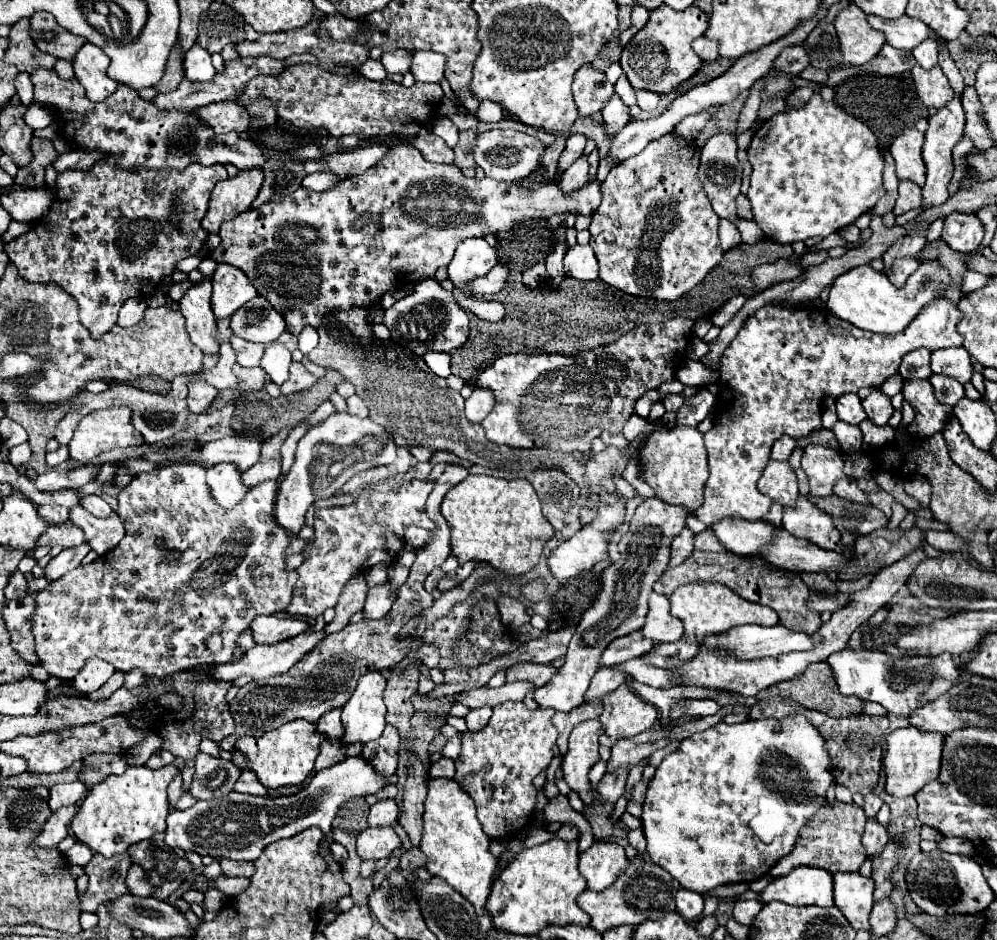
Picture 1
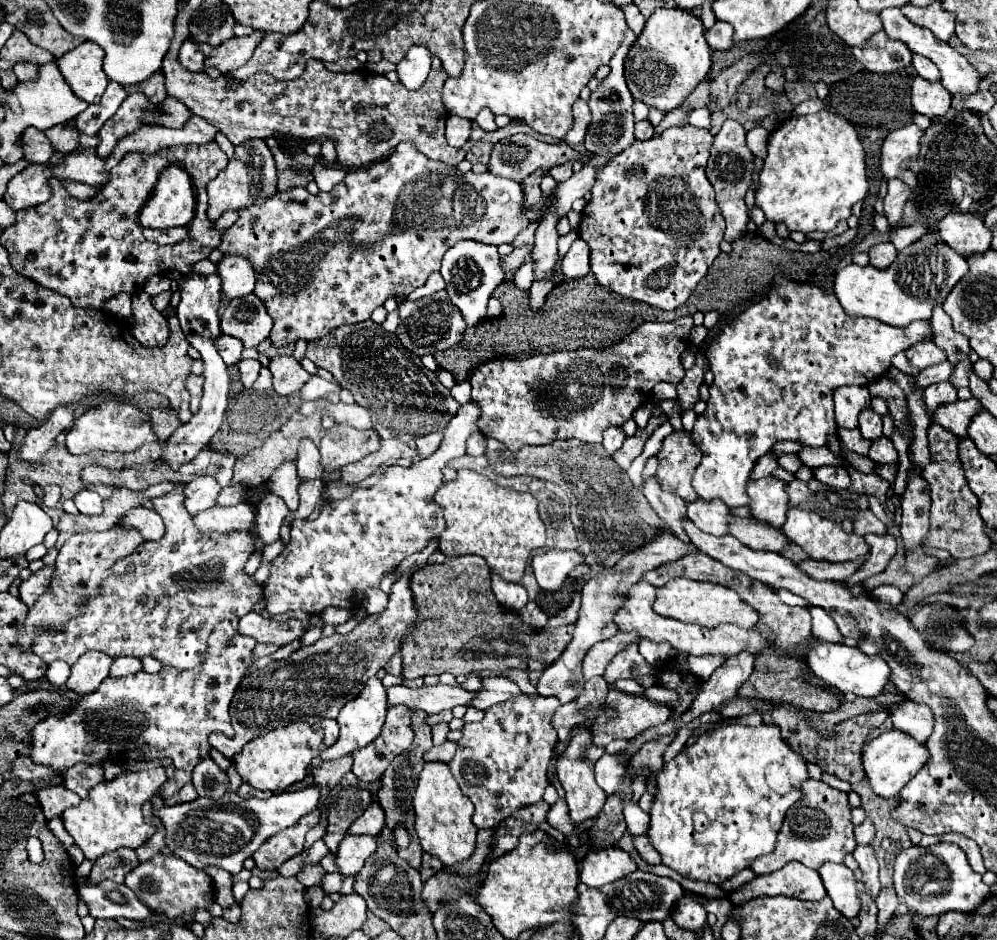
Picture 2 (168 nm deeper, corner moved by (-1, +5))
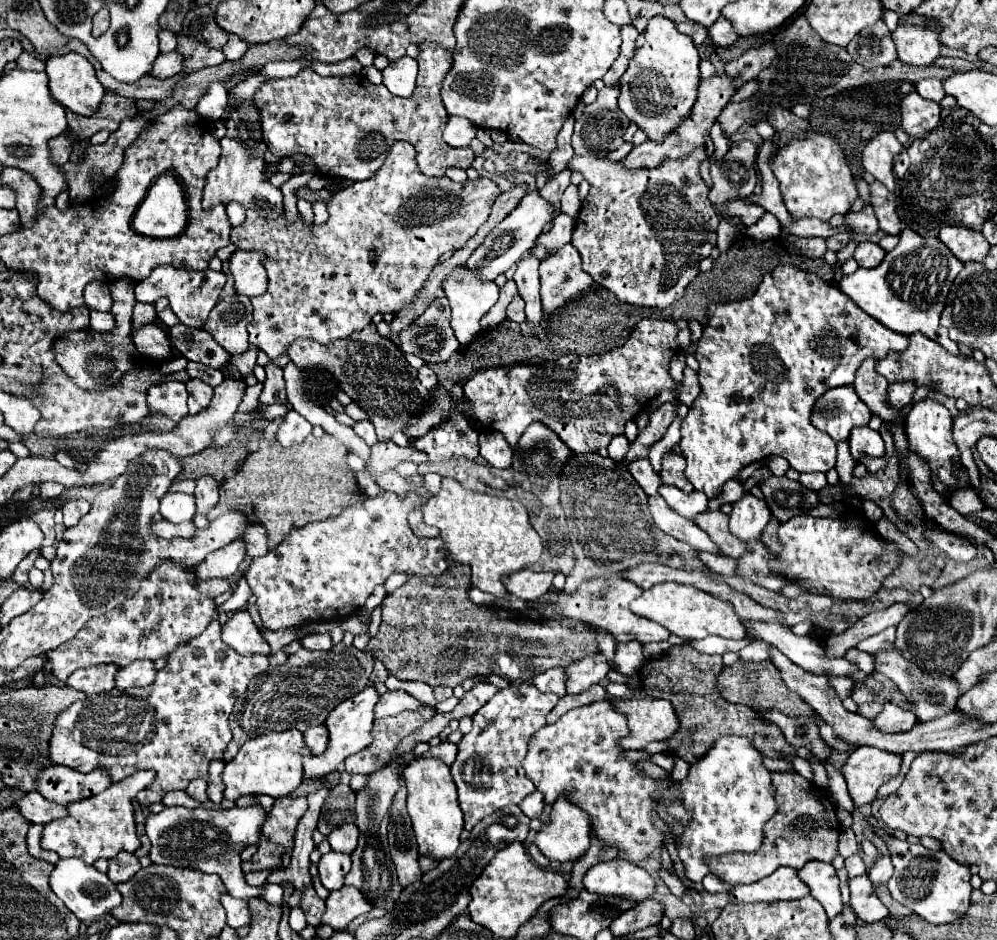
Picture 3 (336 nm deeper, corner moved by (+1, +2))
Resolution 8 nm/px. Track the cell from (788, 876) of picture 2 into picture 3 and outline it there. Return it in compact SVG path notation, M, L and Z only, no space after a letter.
M778 867L772 875L750 883L740 885L730 891L732 903L756 903L756 901L780 901L780 899L800 899L810 895L810 889L802 885L796 869Z

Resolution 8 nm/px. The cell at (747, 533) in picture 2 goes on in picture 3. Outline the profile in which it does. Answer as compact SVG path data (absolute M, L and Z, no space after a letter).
M708 511L694 519L694 523L700 529L704 529L710 535L710 539L720 547L722 555L738 559L742 557L742 553L746 553L746 543L738 541L738 537L730 533L728 521L730 521L728 515L724 515L722 511Z

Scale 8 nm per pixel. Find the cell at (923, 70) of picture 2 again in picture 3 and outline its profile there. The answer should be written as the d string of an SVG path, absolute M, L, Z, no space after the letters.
M922 79L922 81L918 81L916 83L916 91L924 99L930 99L930 101L936 101L936 103L940 103L940 99L944 97L942 81L938 81L938 79Z

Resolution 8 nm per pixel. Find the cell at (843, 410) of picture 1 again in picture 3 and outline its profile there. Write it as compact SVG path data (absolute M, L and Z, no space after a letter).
M836 387L826 391L812 411L812 423L834 441L850 437L852 427L868 425L872 411L858 399L854 387Z

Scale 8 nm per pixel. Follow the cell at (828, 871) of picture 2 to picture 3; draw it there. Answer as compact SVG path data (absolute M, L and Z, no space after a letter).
M810 861L798 871L798 875L810 887L812 897L824 905L830 919L834 919L838 913L842 913L840 881L838 881L836 869L830 863Z

